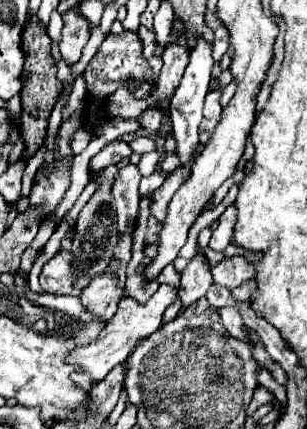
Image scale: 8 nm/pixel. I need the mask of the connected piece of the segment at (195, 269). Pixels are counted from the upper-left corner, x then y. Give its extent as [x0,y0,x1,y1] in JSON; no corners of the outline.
[178,247,212,307]

